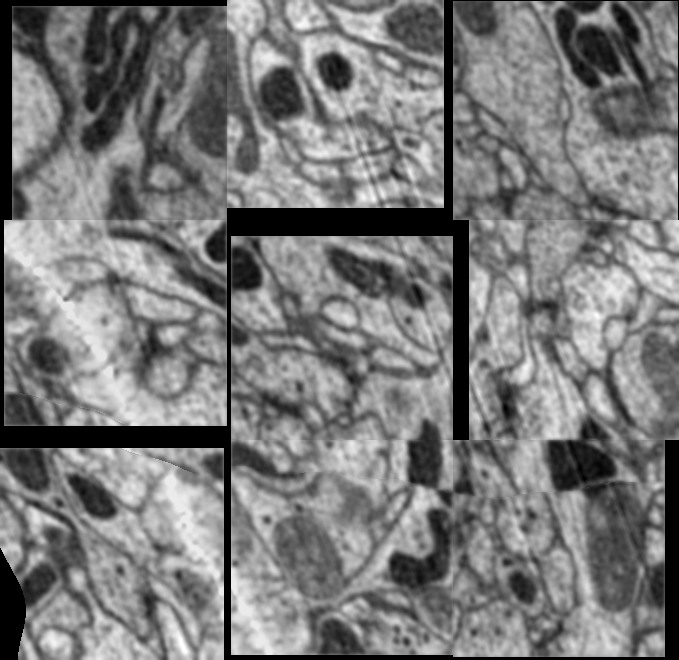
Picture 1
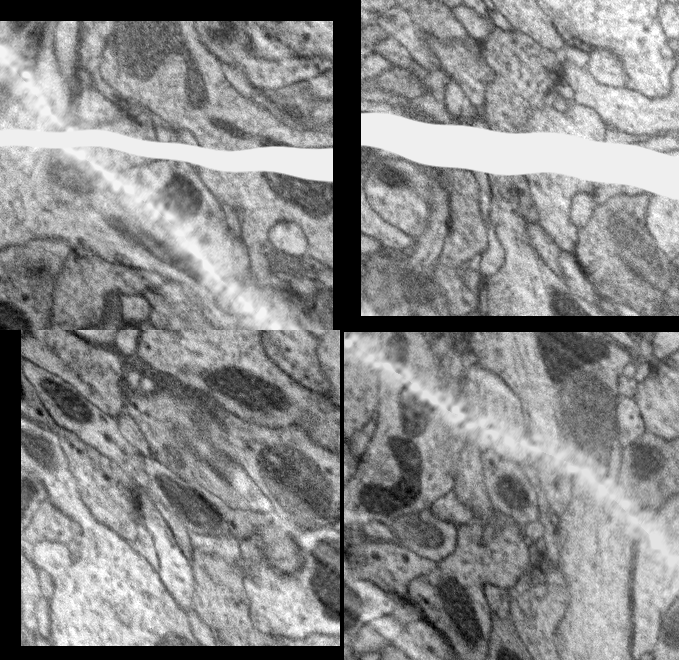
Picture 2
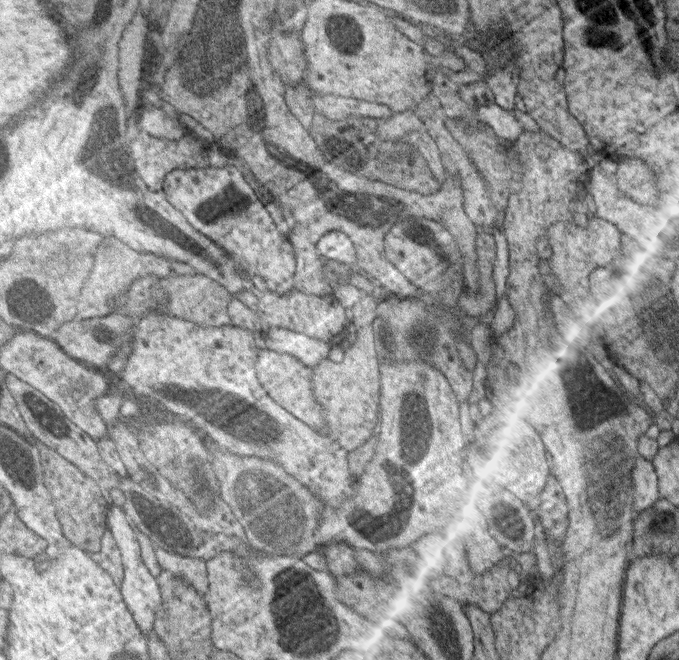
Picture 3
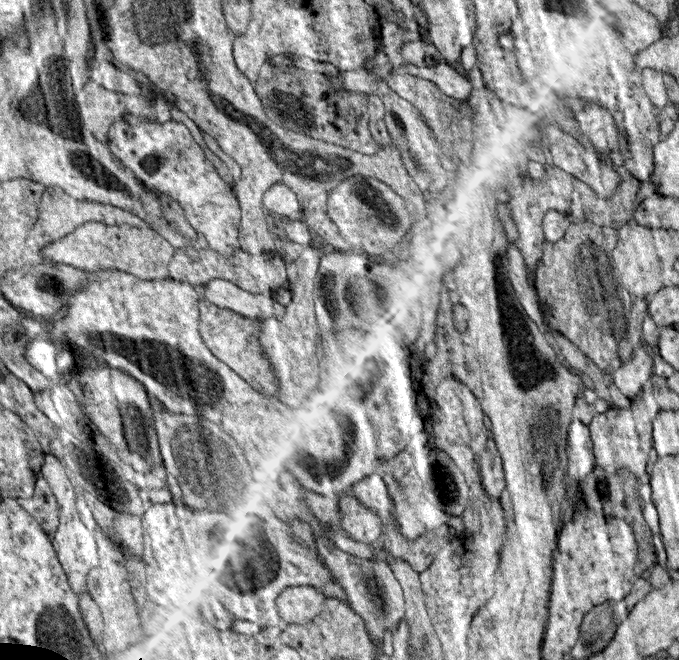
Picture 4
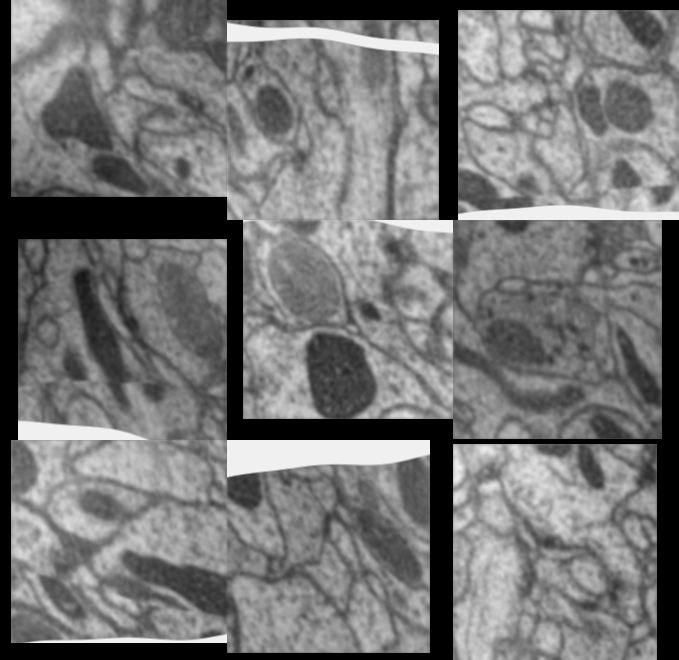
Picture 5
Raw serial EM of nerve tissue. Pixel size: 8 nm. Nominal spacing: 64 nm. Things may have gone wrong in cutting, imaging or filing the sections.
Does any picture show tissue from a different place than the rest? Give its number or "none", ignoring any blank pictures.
none

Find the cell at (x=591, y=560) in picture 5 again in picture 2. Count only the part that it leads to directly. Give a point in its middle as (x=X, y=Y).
(x=607, y=69)

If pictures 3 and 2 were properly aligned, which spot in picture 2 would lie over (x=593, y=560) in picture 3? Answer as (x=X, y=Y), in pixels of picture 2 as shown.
(x=606, y=520)

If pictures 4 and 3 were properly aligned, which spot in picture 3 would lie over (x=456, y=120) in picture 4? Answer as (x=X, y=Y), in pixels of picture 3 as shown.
(x=513, y=161)

